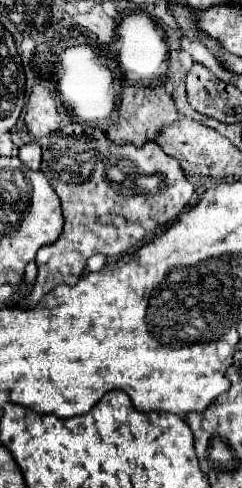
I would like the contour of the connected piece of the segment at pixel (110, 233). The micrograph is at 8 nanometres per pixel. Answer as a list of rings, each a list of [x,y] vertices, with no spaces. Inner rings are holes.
[[[70,122],[58,132],[54,132],[48,140],[40,140],[40,144],[44,150],[40,170],[48,176],[52,188],[62,200],[64,230],[54,244],[42,246],[38,250],[38,256],[36,256],[38,278],[36,278],[34,290],[16,304],[22,308],[34,308],[54,286],[58,286],[64,280],[62,276],[80,276],[80,272],[86,268],[86,262],[92,254],[102,252],[106,256],[116,256],[128,248],[146,244],[148,240],[164,232],[182,214],[182,210],[190,204],[190,198],[194,196],[194,186],[188,182],[178,160],[168,156],[154,140],[142,146],[136,146],[132,142],[116,144],[96,126],[90,126],[84,122]],[[144,176],[158,176],[158,188],[144,194],[142,184],[136,184]]]

